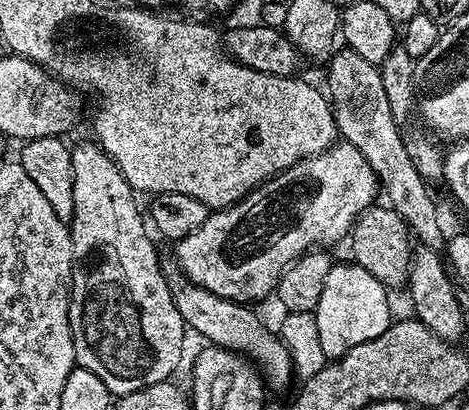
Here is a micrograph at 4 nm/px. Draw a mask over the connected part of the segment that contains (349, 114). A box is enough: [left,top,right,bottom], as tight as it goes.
[326,49,447,252]

